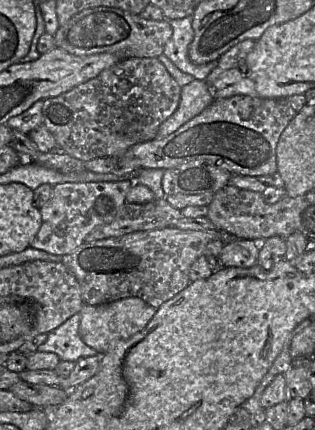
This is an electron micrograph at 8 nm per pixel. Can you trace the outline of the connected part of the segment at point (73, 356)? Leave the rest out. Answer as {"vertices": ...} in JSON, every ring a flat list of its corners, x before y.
{"vertices":[[76,313,63,324,48,333,44,343,38,346,39,352,55,353,61,361,77,362,80,358,99,354,86,345,79,336,81,315]]}

